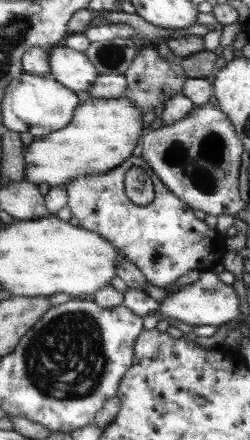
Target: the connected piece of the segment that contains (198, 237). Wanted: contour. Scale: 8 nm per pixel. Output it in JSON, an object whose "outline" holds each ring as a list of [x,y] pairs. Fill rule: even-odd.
{"outline":[[[131,156],[113,170],[97,175],[78,175],[66,183],[66,206],[77,219],[80,228],[95,232],[107,240],[123,258],[129,260],[149,285],[169,287],[189,270],[205,272],[211,269],[219,256],[226,252],[224,235],[193,217],[193,211],[171,193],[140,157]],[[130,167],[140,167],[152,181],[154,199],[146,207],[138,207],[127,200],[123,178]]]}

